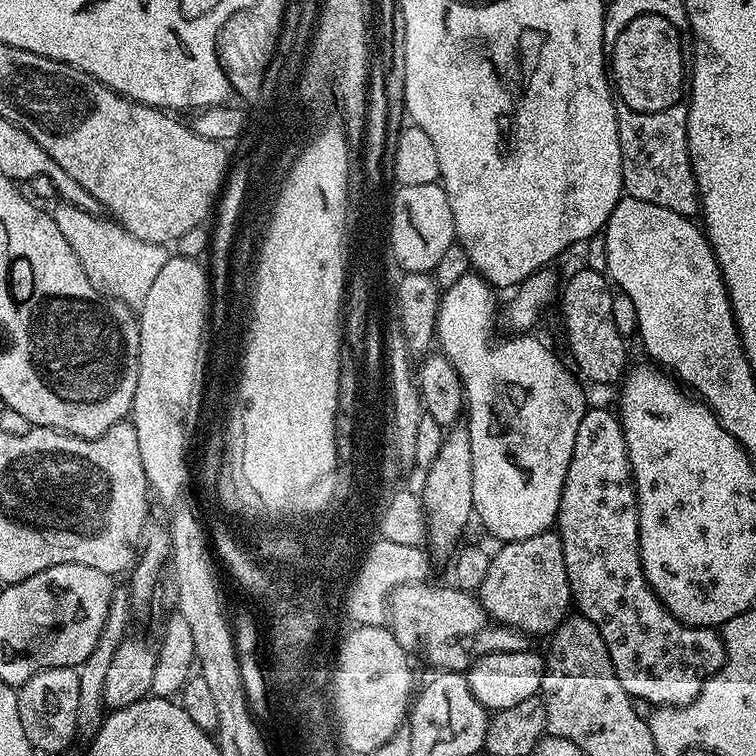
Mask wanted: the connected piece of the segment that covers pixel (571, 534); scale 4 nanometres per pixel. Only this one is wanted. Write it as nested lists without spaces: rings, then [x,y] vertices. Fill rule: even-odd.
[[[589,407],[585,411],[582,422],[578,422],[578,435],[574,438],[574,454],[570,454],[570,466],[566,470],[566,482],[562,486],[562,498],[556,515],[555,531],[560,533],[562,542],[562,558],[566,558],[566,578],[570,578],[570,590],[575,611],[585,616],[594,626],[598,626],[598,634],[602,634],[602,642],[606,642],[606,650],[610,650],[610,662],[618,674],[618,682],[628,691],[633,701],[645,700],[651,706],[667,706],[682,708],[689,704],[702,690],[702,686],[717,670],[724,665],[724,641],[721,633],[714,628],[692,628],[666,610],[663,602],[654,594],[652,587],[646,582],[646,574],[642,570],[640,543],[638,542],[638,506],[636,505],[636,486],[632,483],[632,467],[626,450],[626,438],[620,425],[620,417],[615,411],[607,412],[604,408]]]

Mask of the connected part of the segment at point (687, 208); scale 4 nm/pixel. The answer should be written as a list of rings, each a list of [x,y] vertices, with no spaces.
[[[682,86],[676,100],[656,116],[634,116],[622,104],[614,104],[620,131],[622,150],[622,182],[624,192],[638,202],[654,202],[674,210],[674,214],[695,217],[700,210],[696,194],[696,179],[692,173],[692,159],[688,153],[688,101],[692,86]]]

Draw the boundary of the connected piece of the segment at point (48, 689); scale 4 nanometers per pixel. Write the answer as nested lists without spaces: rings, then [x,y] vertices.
[[[44,668],[40,672],[35,672],[35,674],[29,678],[28,681],[22,685],[19,685],[16,697],[18,698],[18,718],[22,718],[22,730],[26,730],[26,738],[32,744],[33,748],[39,750],[41,753],[44,753],[60,752],[63,748],[68,748],[71,746],[72,739],[74,739],[75,736],[78,736],[78,724],[76,728],[76,715],[79,714],[80,704],[82,704],[82,698],[78,694],[78,674],[76,673],[76,668]]]

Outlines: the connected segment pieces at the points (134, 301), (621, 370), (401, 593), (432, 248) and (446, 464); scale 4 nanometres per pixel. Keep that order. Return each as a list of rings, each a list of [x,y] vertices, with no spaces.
[[[63,202],[56,206],[50,212],[52,221],[58,226],[58,230],[62,230],[62,238],[70,242],[74,254],[78,254],[82,270],[86,270],[86,278],[90,278],[97,293],[104,298],[121,300],[129,306],[139,306],[146,298],[154,278],[158,278],[162,266],[166,266],[169,249],[163,244],[134,238],[134,234],[130,234],[125,228],[95,212],[78,210],[78,206]]]
[[[581,266],[569,280],[563,281],[562,291],[558,296],[560,312],[564,315],[564,332],[568,335],[568,348],[572,351],[571,363],[589,385],[590,383],[615,385],[625,375],[630,364],[628,352],[624,349],[626,337],[618,334],[614,326],[613,295],[613,285],[605,273]]]
[[[419,580],[403,584],[395,588],[388,597],[387,623],[390,625],[390,635],[398,638],[398,646],[402,646],[405,652],[415,654],[420,648],[421,654],[433,664],[433,669],[467,673],[468,669],[477,664],[486,654],[495,652],[514,654],[527,652],[533,647],[533,637],[523,632],[521,628],[497,624],[473,593],[464,592],[458,586],[443,588],[440,584],[432,583]]]
[[[439,183],[426,186],[406,186],[395,189],[396,197],[392,200],[392,225],[386,228],[386,240],[392,243],[392,256],[401,264],[404,272],[431,273],[437,266],[442,254],[457,243],[454,214],[450,214],[450,198],[446,198],[446,190]]]
[[[460,422],[444,433],[442,448],[438,450],[438,458],[426,466],[428,472],[424,476],[424,492],[422,499],[428,521],[427,543],[432,543],[431,551],[444,556],[455,553],[461,543],[460,535],[473,519],[472,499],[474,498],[474,458],[470,454],[470,434],[467,423]]]

